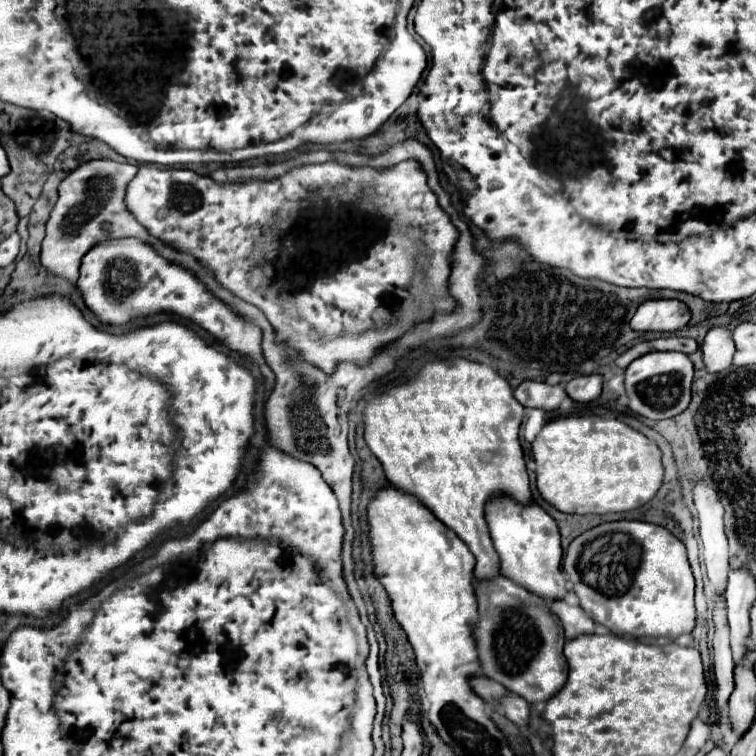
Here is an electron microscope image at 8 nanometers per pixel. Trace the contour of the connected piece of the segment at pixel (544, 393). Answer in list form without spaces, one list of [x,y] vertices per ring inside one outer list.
[[[521,381],[517,385],[517,389],[513,391],[515,399],[523,405],[523,407],[539,407],[545,411],[555,411],[559,409],[561,401],[567,397],[565,389],[559,385],[547,385],[541,381]]]

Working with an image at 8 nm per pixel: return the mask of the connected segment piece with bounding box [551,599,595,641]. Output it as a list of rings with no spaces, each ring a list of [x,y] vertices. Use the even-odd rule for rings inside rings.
[[[563,599],[551,601],[551,611],[561,619],[567,641],[577,637],[577,635],[583,635],[583,633],[593,633],[593,629],[595,629],[593,619],[587,617],[587,613],[581,607],[569,605]]]

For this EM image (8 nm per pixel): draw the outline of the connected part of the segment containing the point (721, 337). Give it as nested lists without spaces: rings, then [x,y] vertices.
[[[723,327],[711,329],[707,333],[701,349],[703,349],[705,367],[709,373],[721,373],[731,367],[735,345],[733,345],[729,329],[723,329]]]

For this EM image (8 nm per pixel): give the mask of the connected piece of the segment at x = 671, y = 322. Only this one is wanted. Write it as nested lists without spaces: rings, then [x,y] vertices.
[[[657,299],[643,303],[631,319],[633,331],[679,331],[691,319],[691,313],[685,303],[677,299]]]

